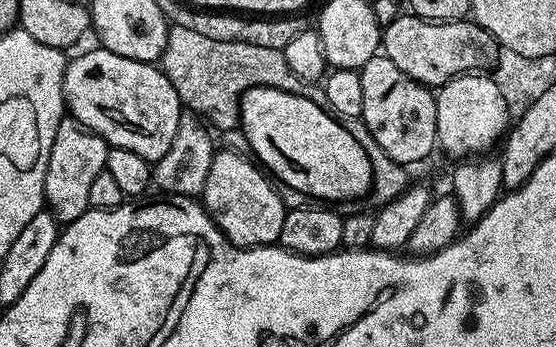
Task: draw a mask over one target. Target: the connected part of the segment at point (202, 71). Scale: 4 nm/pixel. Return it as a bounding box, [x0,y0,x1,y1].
[159,24,257,130]

